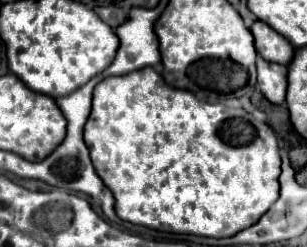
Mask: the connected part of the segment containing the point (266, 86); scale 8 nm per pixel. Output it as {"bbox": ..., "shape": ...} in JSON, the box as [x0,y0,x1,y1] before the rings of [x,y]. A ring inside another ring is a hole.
{"bbox":[257,59,287,105],"shape":[[[257,59],[257,71],[259,79],[257,85],[261,93],[275,105],[285,103],[285,91],[287,91],[287,67],[269,63],[265,59]]]}

